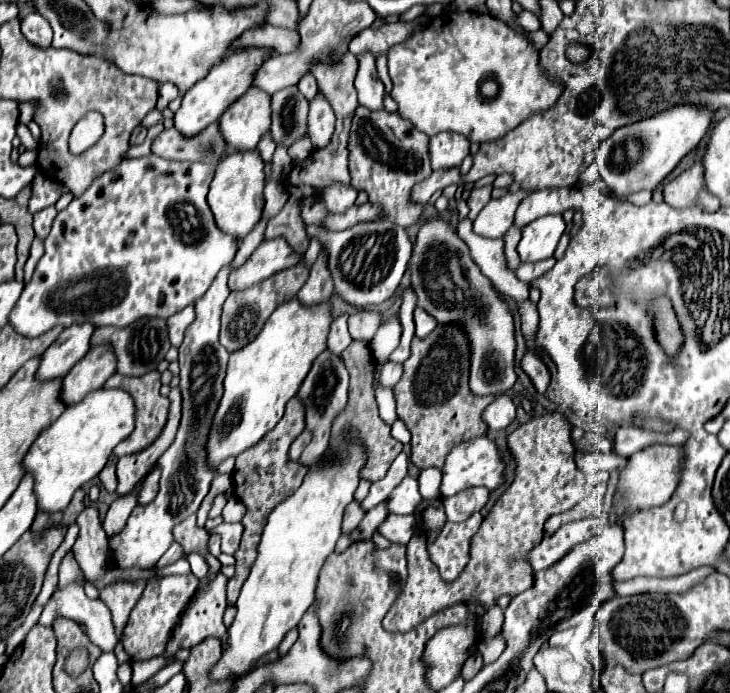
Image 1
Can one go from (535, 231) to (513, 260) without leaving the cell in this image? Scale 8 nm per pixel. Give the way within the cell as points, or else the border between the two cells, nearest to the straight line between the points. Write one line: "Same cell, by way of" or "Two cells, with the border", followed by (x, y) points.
Two cells, with the border (521, 227), (521, 240), (520, 243), (517, 245), (517, 251), (519, 257), (521, 258), (521, 263)

